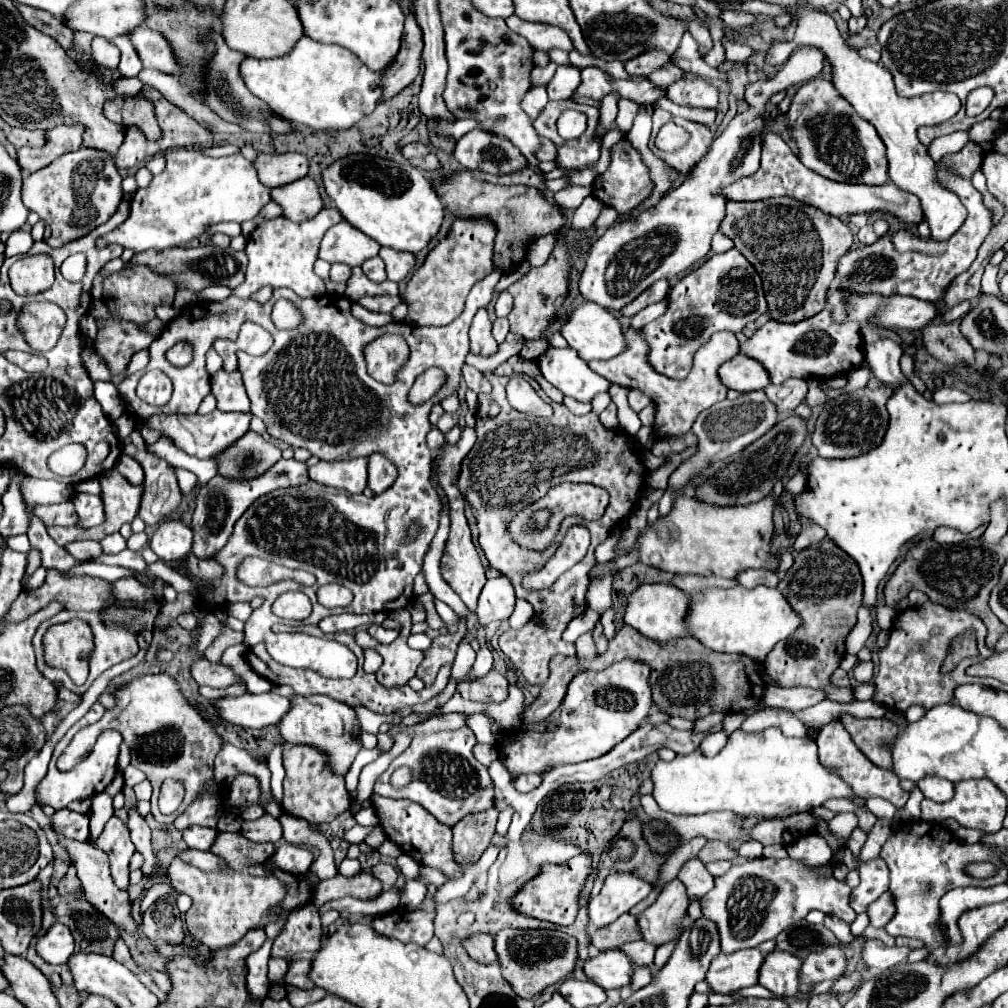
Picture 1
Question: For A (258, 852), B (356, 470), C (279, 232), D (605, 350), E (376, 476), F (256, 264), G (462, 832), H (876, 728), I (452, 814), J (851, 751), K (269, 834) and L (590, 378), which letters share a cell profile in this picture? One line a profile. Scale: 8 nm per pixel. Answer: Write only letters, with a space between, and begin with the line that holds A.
A
B
C F
D
E
G
H
I
J
K
L

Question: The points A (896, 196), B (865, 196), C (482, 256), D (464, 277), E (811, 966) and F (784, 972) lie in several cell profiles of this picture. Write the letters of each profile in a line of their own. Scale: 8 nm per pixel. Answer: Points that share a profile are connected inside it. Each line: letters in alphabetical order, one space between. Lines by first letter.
A B
C D
E
F

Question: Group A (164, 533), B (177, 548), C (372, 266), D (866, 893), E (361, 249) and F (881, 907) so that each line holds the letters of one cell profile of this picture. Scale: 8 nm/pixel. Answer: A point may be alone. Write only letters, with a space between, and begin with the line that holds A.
A B
C
D
E
F

